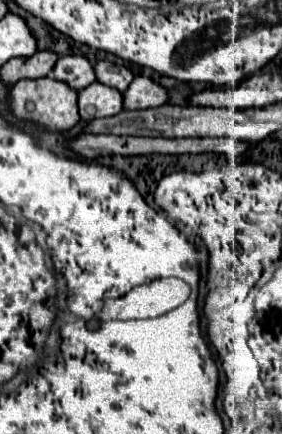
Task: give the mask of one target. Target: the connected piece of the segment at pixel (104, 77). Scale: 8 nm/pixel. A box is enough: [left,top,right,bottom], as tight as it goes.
[94,61,132,93]

